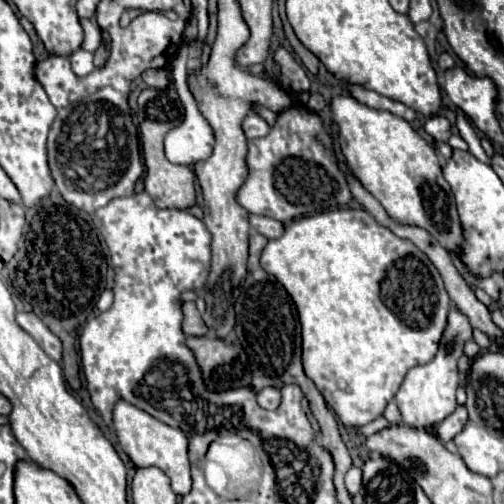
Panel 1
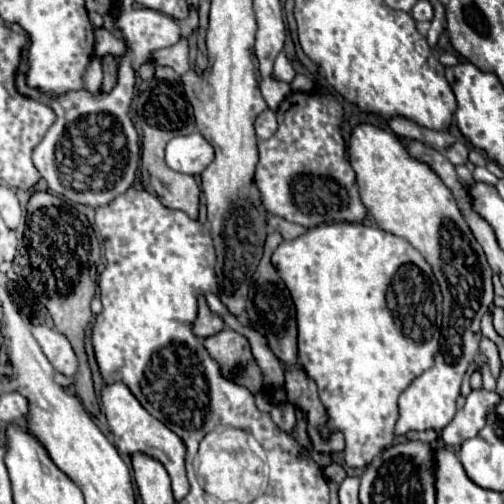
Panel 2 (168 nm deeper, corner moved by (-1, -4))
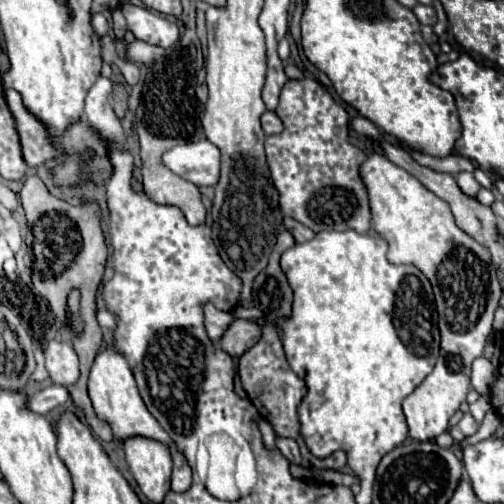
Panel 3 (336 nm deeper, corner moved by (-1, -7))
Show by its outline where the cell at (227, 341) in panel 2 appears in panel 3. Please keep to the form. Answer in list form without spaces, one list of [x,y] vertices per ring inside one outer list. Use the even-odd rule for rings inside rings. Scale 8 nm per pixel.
[[[235,319],[229,329],[225,331],[225,335],[221,337],[219,347],[229,353],[231,357],[239,359],[245,351],[249,351],[261,337],[261,329],[259,325],[255,325],[253,321],[245,321],[245,319]]]

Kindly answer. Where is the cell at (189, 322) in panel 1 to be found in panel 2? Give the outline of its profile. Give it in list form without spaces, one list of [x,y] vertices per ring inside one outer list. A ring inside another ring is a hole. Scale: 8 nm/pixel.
[[[199,296],[199,316],[193,324],[193,332],[199,338],[207,338],[207,336],[213,336],[213,334],[221,332],[223,328],[225,328],[225,322],[209,310],[205,296]]]

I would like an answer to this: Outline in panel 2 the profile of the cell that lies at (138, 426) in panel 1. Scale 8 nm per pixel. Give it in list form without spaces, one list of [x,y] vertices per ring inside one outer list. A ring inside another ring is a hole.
[[[123,382],[105,384],[101,388],[101,404],[103,404],[103,412],[107,416],[107,422],[111,426],[111,432],[115,436],[117,450],[123,452],[123,454],[145,452],[145,454],[157,458],[165,466],[165,470],[167,470],[167,474],[169,474],[169,478],[173,482],[175,500],[181,500],[183,496],[187,496],[189,480],[185,476],[185,444],[183,444],[183,440],[175,432],[171,432],[163,422],[153,418],[139,404],[139,400],[133,396],[133,392]]]

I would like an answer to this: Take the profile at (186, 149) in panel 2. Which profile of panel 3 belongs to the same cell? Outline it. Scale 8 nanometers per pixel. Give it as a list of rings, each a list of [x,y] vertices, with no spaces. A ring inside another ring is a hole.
[[[207,139],[185,141],[165,151],[163,163],[197,187],[213,187],[219,179],[219,149]]]

